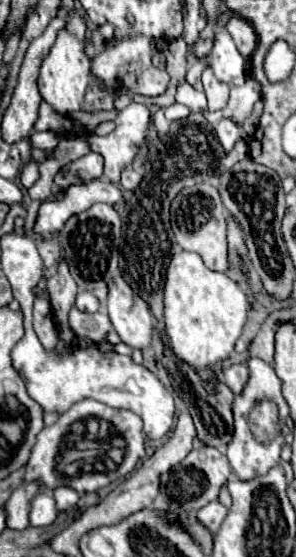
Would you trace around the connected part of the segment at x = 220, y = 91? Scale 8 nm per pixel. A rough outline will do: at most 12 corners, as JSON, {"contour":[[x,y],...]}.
{"contour":[[211,69],[203,73],[209,111],[227,105],[229,85],[219,83]]}

